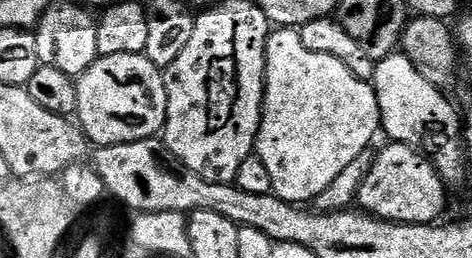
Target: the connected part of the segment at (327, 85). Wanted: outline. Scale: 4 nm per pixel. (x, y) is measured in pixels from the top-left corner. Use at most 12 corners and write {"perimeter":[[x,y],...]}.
{"perimeter":[[295,28],[267,38],[257,154],[314,202],[380,132],[377,94]]}

